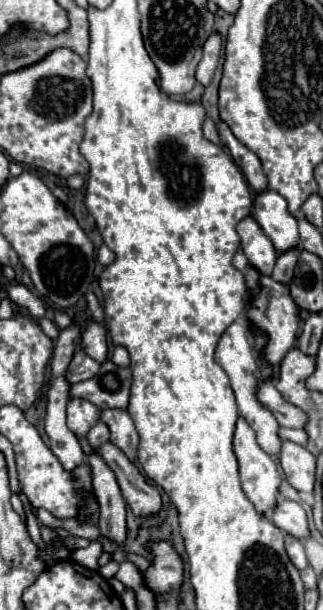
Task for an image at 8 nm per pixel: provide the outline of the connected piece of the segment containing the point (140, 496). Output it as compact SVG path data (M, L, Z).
M104 443L102 447L96 449L96 453L114 471L122 495L134 515L152 515L162 507L158 489L140 475L136 465L116 445Z

